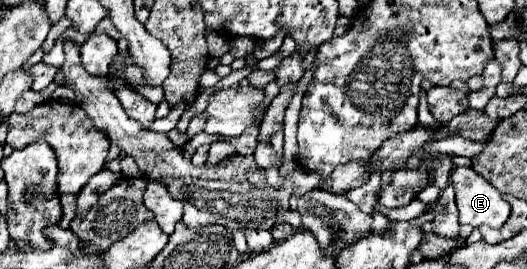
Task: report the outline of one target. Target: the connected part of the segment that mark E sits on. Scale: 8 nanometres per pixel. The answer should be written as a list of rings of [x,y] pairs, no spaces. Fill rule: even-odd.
[[[454,167],[450,181],[456,193],[460,225],[488,225],[500,229],[506,223],[510,217],[510,205],[502,199],[502,193],[474,169]]]

